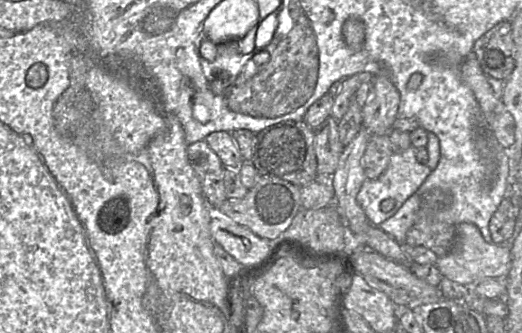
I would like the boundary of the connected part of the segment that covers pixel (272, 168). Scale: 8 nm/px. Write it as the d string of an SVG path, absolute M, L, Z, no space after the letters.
M288 120L265 128L256 134L252 165L261 176L272 176L298 187L317 178L317 158L314 148L314 130L304 120Z

